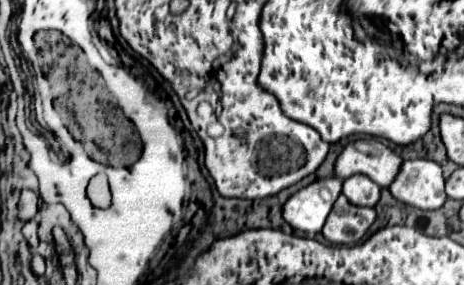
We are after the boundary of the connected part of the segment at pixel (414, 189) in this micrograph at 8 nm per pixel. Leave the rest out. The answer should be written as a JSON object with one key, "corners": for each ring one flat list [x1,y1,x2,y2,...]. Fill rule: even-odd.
{"corners":[[413,159,401,165,397,179,391,183,389,191,395,199,403,201,405,205,435,211,441,209,447,201,445,195,445,179,441,167,429,159],[417,171,417,177,411,179,411,173]]}

